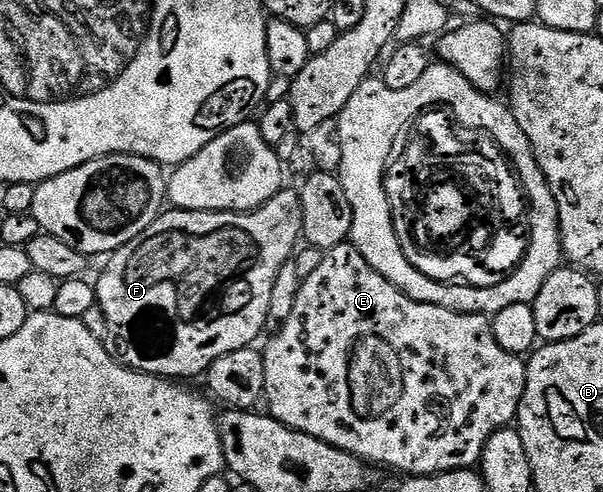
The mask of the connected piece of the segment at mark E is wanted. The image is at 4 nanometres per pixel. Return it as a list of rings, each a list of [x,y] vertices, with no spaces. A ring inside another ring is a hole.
[[[350,243],[338,245],[324,252],[323,258],[321,259],[321,267],[317,267],[317,271],[313,271],[313,275],[309,275],[303,279],[303,286],[297,295],[297,304],[293,307],[293,312],[289,314],[289,319],[285,319],[285,323],[278,326],[276,333],[279,334],[277,334],[267,346],[262,346],[261,349],[263,362],[265,363],[265,387],[263,388],[263,396],[265,398],[265,405],[268,405],[266,408],[269,410],[270,416],[277,418],[281,424],[289,426],[290,429],[296,429],[305,435],[313,435],[317,439],[321,439],[341,451],[352,453],[354,457],[362,457],[364,461],[376,467],[388,465],[391,469],[400,469],[400,474],[403,475],[429,475],[430,473],[444,473],[445,471],[453,471],[454,469],[469,469],[478,466],[483,456],[485,443],[490,439],[492,433],[497,432],[498,429],[508,428],[519,416],[519,404],[523,398],[525,383],[527,382],[527,361],[524,360],[520,354],[510,353],[500,347],[497,339],[493,335],[493,327],[491,326],[490,320],[482,313],[455,313],[453,310],[446,309],[445,307],[437,307],[429,303],[411,300],[411,298],[406,297],[397,286],[389,283],[389,279],[385,279],[379,274],[376,269],[364,259],[361,251],[357,251],[357,247]]]

